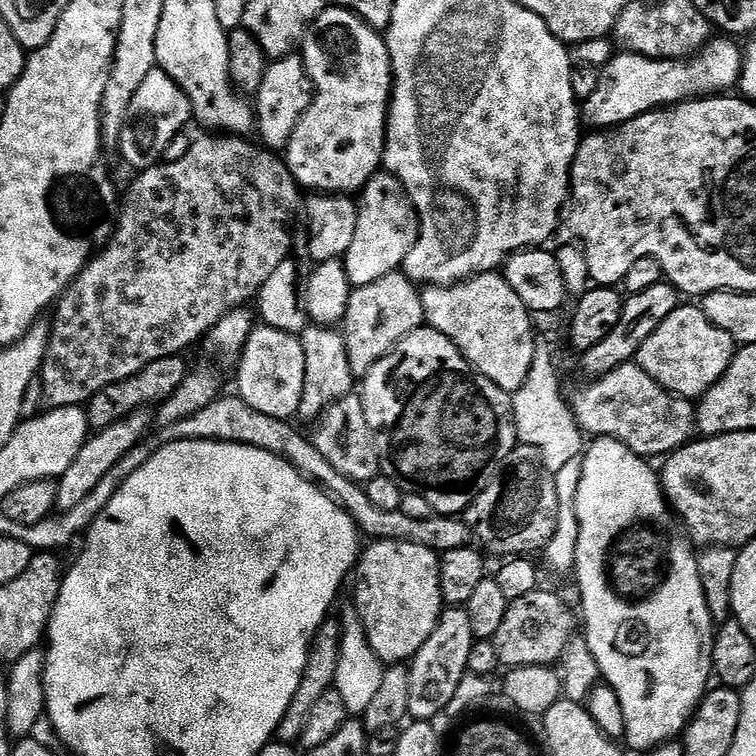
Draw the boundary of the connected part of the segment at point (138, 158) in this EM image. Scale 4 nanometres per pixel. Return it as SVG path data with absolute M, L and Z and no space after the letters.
M158 66L146 74L138 94L130 101L130 110L126 110L126 122L122 122L122 134L118 152L124 155L124 160L135 170L151 168L161 163L166 146L180 132L185 131L192 120L192 107L186 94Z

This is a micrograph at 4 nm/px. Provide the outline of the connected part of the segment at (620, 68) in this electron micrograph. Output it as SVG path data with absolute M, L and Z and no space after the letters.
M713 38L709 40L699 54L688 57L687 60L655 60L649 56L639 56L637 52L621 51L613 55L612 60L605 68L600 69L598 78L598 90L590 94L590 98L583 101L582 120L585 125L593 124L596 130L615 128L617 124L630 122L630 118L641 116L652 111L653 108L662 108L679 104L686 100L703 98L713 94L724 94L735 89L740 82L740 72L744 69L742 48L735 39Z

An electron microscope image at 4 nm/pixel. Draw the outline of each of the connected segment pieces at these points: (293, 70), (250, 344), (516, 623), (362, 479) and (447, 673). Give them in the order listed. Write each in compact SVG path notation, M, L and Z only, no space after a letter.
M293 54L271 61L262 78L262 86L254 97L254 128L257 133L260 131L259 143L277 154L283 153L298 122L312 105L313 95L312 80L304 65L303 55Z
M253 327L250 338L244 344L244 351L238 357L239 364L240 373L236 376L240 383L238 395L254 406L254 410L286 421L291 421L299 413L302 386L306 382L306 354L297 337L282 330Z
M544 591L531 592L526 594L526 598L518 598L508 605L506 618L502 618L498 634L491 639L505 669L555 665L563 657L572 638L577 635L577 613L575 616L554 593Z
M353 394L334 402L315 420L311 428L310 439L318 454L322 454L322 458L326 458L326 462L330 462L338 474L361 486L370 478L381 475L376 439L370 430L370 422L366 422L366 410L359 395Z
M452 606L441 612L434 634L430 634L430 638L426 638L426 646L422 646L422 650L418 650L418 654L410 661L410 710L408 714L413 721L432 722L435 721L435 716L438 718L444 716L446 706L450 706L450 698L454 698L454 694L458 690L458 682L462 682L462 678L468 672L468 659L473 643L470 618L463 607Z

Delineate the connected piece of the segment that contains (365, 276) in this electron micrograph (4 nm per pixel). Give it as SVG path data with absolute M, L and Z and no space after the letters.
M381 170L370 177L359 193L358 203L358 231L342 259L348 281L361 288L370 282L378 282L378 278L386 278L386 274L397 271L403 265L406 254L410 254L420 236L420 224L402 182L386 171Z

